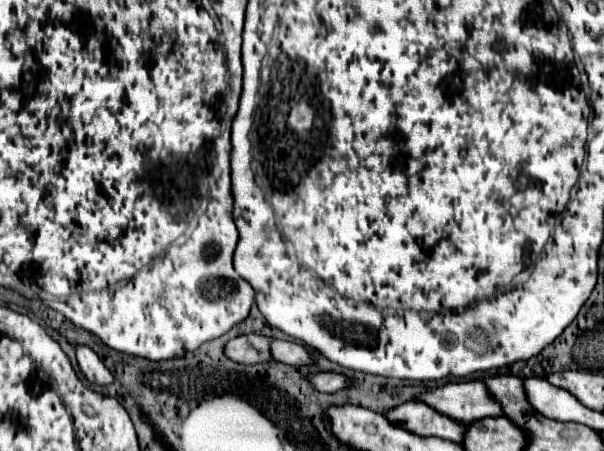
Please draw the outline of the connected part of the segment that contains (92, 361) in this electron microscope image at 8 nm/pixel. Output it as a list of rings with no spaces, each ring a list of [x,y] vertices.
[[[77,346],[77,362],[83,372],[83,376],[97,386],[109,386],[113,384],[113,374],[105,368],[105,364],[99,360],[99,356],[87,348],[87,346]]]

